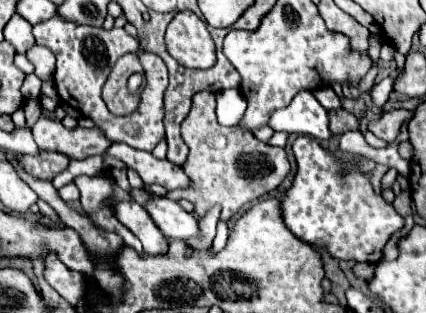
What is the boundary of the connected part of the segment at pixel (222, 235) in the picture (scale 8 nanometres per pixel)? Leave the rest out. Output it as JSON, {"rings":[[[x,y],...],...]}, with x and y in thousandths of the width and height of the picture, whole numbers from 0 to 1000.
{"rings":[[[514,706],[509,716],[509,744],[498,786],[493,786],[493,805],[516,805],[526,786],[531,786],[535,767],[535,725],[531,709]]]}

